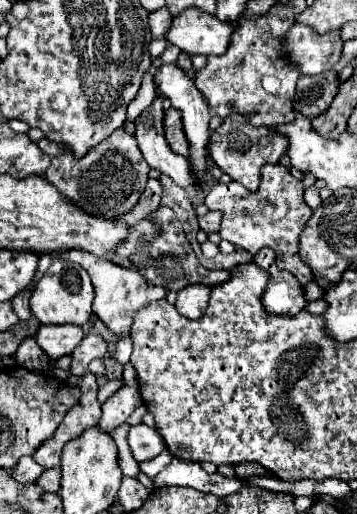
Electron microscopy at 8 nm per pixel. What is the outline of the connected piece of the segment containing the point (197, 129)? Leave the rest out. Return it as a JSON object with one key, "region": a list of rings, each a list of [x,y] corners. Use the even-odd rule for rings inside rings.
{"region":[[[170,64],[170,66],[162,66],[158,70],[158,76],[156,76],[156,86],[158,86],[158,92],[166,98],[172,100],[172,106],[176,110],[180,110],[182,114],[182,126],[184,126],[184,134],[186,138],[190,140],[190,170],[192,170],[192,176],[198,180],[198,186],[204,182],[204,176],[208,174],[208,144],[210,144],[210,108],[206,104],[206,98],[202,96],[202,92],[198,92],[198,88],[194,88],[194,82],[192,78],[186,76],[184,70],[180,70],[178,66]]]}

